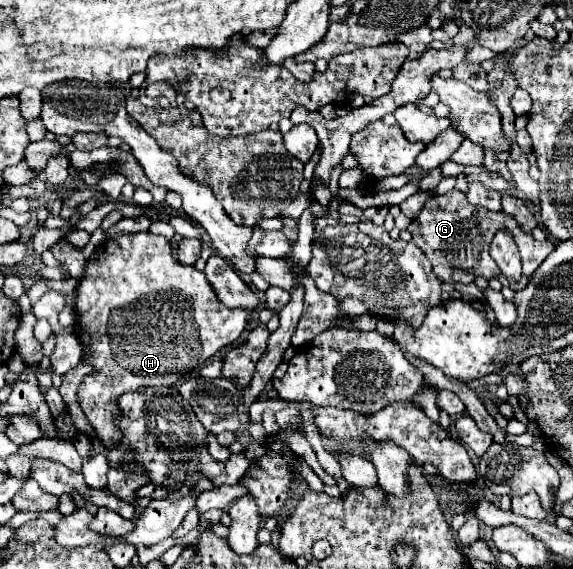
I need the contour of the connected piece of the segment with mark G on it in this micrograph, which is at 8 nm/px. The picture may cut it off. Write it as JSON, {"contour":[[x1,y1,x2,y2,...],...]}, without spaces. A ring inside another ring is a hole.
{"contour":[[450,190,442,196,432,196,420,210,420,214,410,222,408,226,410,234,412,234,412,242,428,256,434,274,442,280,442,282,462,282,462,284,470,284,474,282,476,276,484,276,484,278,492,278,498,276,506,286,510,286,512,290,520,290,528,284,530,276,534,274,534,270,546,260,546,256,556,248,556,242,552,240,534,240,532,234,524,232,520,228,520,224,504,214,504,212,492,212,480,206,472,206,466,200,466,194,460,190],[498,230,508,230,508,232,516,232,516,240,518,240,518,248,520,254,524,256,524,272,522,272,522,280,516,284,508,284,504,280,504,276,498,272,496,262,490,258,488,254,488,246,490,240,494,238,494,234]]}

